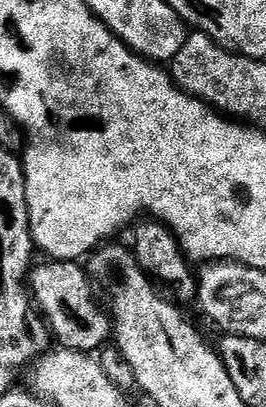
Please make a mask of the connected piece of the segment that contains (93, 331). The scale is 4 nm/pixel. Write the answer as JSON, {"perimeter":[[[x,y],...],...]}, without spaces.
{"perimeter":[[[78,262],[46,264],[40,265],[39,268],[37,265],[31,271],[28,291],[37,311],[44,317],[53,339],[63,348],[87,354],[97,353],[111,339],[112,321],[96,299],[95,289],[85,267]]]}

